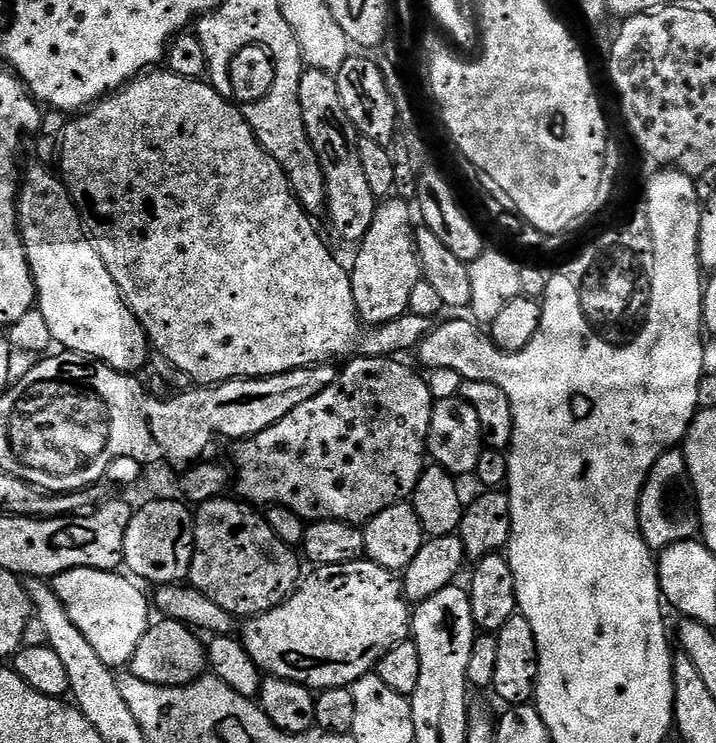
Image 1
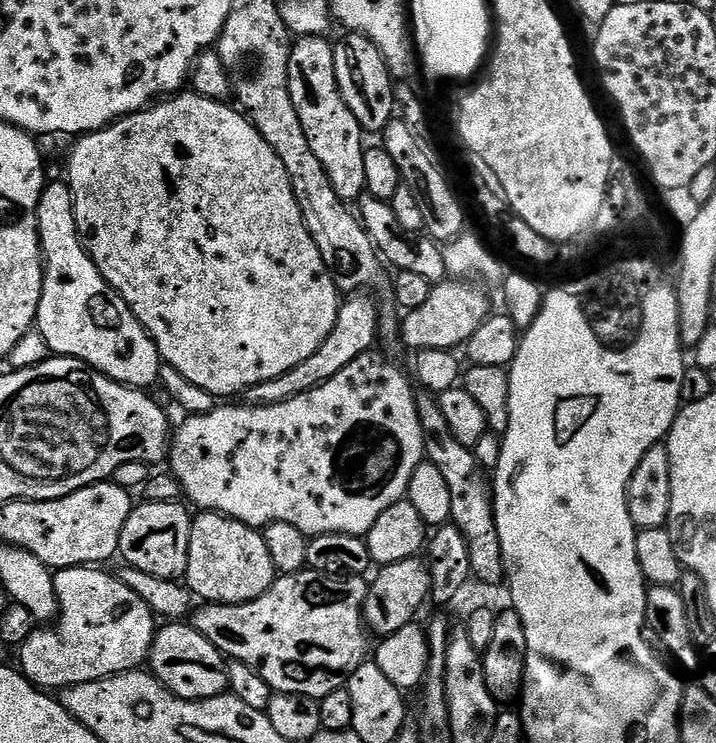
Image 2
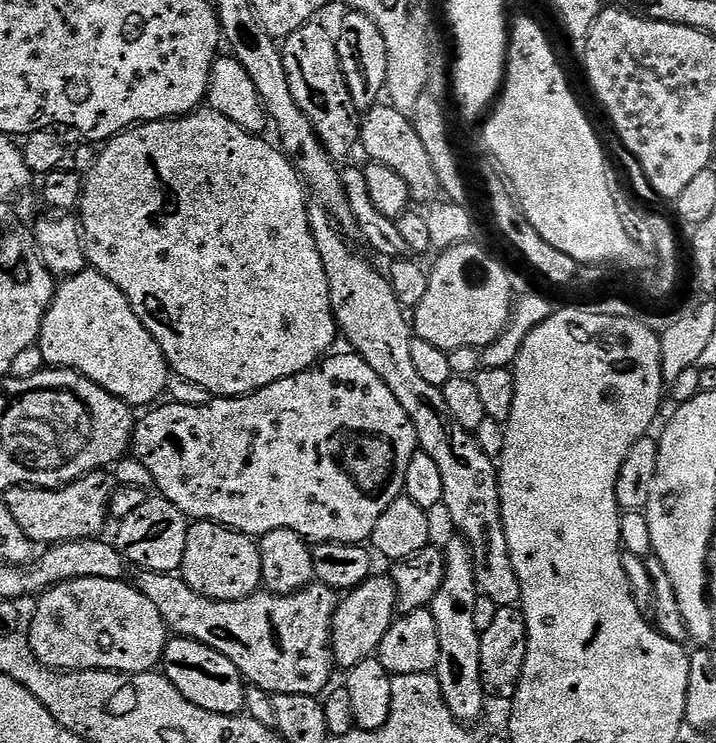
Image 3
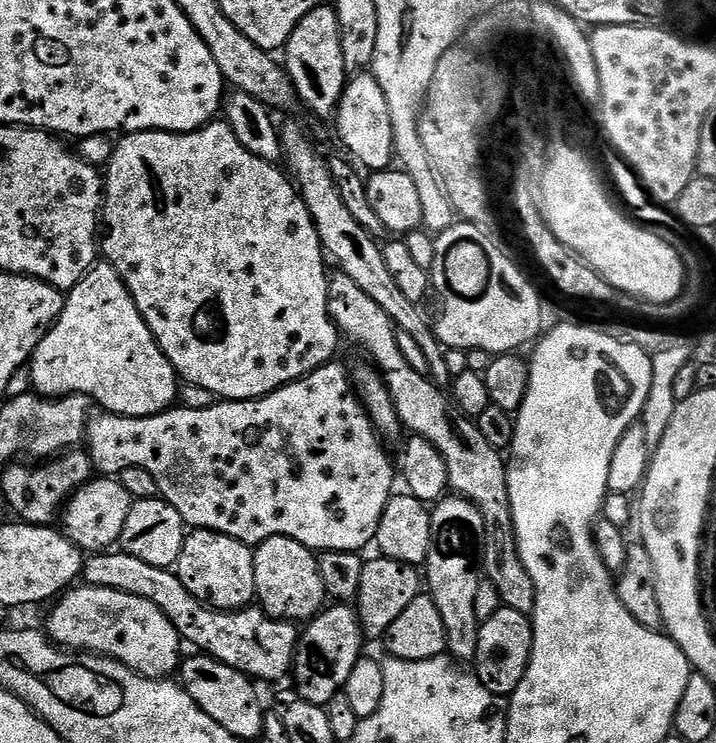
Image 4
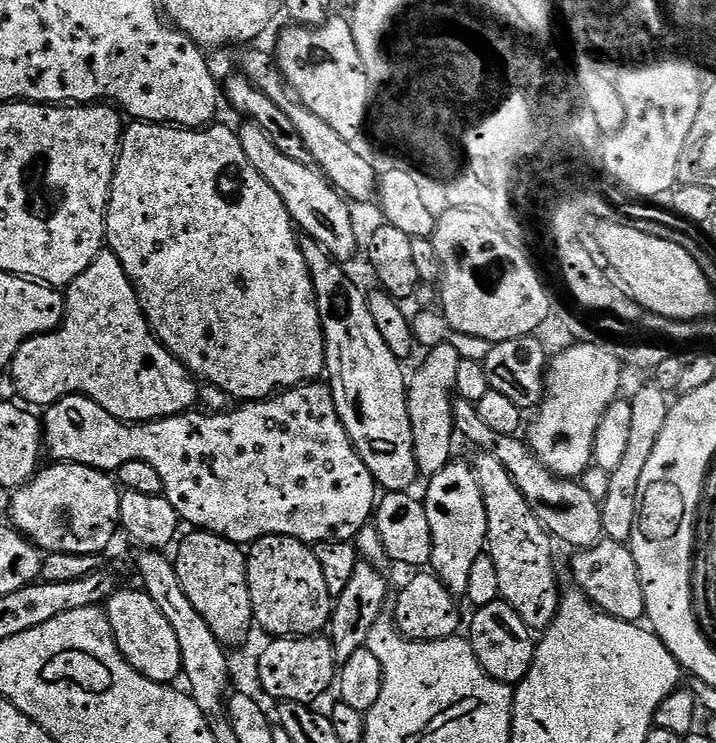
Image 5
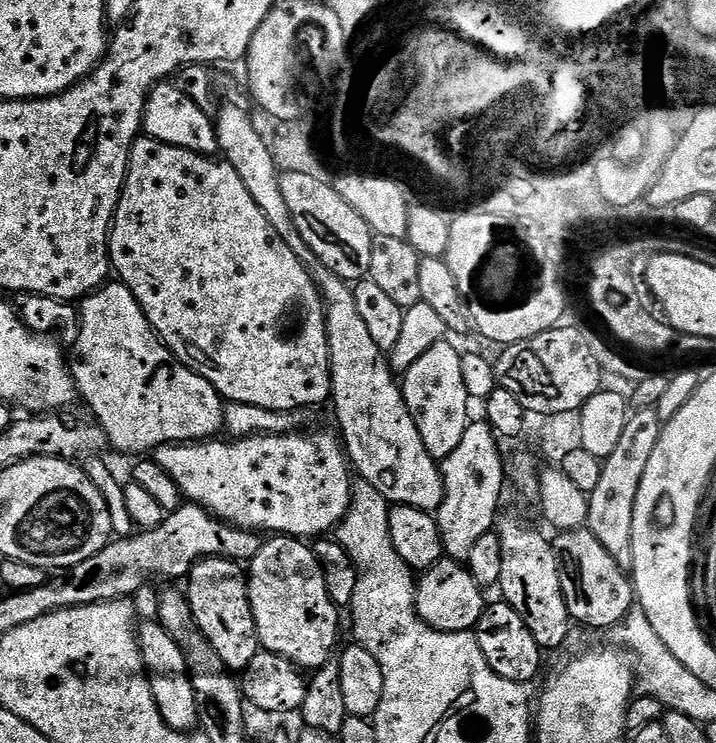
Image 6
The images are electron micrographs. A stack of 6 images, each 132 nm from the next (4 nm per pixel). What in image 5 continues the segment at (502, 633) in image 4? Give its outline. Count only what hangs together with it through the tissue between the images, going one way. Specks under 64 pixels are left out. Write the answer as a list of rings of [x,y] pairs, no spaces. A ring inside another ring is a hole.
[[[502,599],[490,602],[490,606],[482,606],[481,608],[475,609],[471,614],[473,615],[472,629],[466,632],[466,636],[467,639],[472,641],[472,649],[482,666],[482,670],[486,670],[486,674],[490,674],[490,678],[494,678],[503,684],[509,686],[521,684],[526,678],[526,674],[536,657],[538,640],[532,629],[528,628],[526,622],[522,622],[522,618],[518,618],[518,614],[514,609]]]

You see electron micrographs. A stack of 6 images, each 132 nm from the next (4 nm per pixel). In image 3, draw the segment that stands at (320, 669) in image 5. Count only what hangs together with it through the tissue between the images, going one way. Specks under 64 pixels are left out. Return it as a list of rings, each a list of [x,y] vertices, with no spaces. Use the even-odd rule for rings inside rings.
[[[373,574],[368,577],[366,582],[362,582],[357,588],[347,593],[337,603],[336,613],[332,619],[332,659],[335,667],[347,670],[358,666],[358,662],[373,659],[379,653],[380,643],[386,634],[386,630],[390,630],[390,626],[397,615],[396,586],[391,575],[379,576],[379,574]]]

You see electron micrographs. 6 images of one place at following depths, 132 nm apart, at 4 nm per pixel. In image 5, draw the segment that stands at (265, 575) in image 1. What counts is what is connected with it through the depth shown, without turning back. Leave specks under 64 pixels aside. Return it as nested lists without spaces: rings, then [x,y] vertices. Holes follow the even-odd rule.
[[[192,530],[189,533],[184,541],[179,541],[180,553],[174,556],[178,582],[182,582],[182,590],[186,590],[186,598],[190,598],[194,610],[202,614],[202,622],[214,630],[214,638],[225,649],[235,650],[246,642],[254,625],[245,549],[213,532]]]

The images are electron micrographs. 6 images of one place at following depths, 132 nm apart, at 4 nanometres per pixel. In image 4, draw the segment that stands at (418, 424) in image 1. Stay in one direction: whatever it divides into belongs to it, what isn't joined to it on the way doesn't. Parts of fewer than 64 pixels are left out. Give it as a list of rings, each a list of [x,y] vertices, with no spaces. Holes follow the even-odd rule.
[[[336,363],[323,364],[310,375],[303,376],[301,380],[295,380],[293,384],[282,386],[271,392],[269,396],[263,396],[257,400],[225,400],[213,404],[208,409],[173,406],[167,412],[160,412],[156,416],[116,416],[113,412],[101,411],[100,416],[93,415],[89,419],[86,433],[86,451],[92,460],[93,469],[104,478],[119,477],[120,472],[127,468],[147,470],[150,478],[154,478],[157,493],[170,506],[174,506],[174,510],[182,514],[185,525],[193,529],[205,528],[211,532],[221,532],[230,538],[238,538],[243,544],[249,546],[261,544],[263,540],[269,540],[275,536],[285,536],[294,538],[294,542],[302,542],[302,546],[312,549],[317,554],[330,550],[360,552],[376,539],[382,514],[394,495],[392,483],[395,480],[397,483],[398,472],[394,467],[394,460],[384,453],[384,448],[380,445],[381,437],[372,425],[364,404],[356,394],[349,369],[346,370]]]

